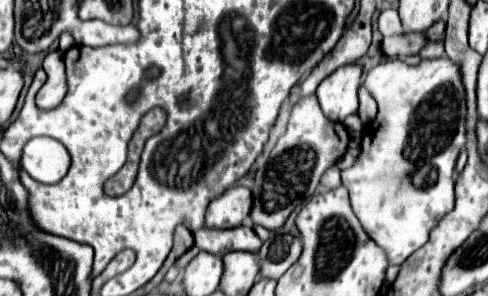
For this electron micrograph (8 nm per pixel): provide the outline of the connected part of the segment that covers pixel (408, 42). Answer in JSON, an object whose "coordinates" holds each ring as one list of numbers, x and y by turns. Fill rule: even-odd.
{"coordinates":[[406,32,400,36,386,36,382,40,382,52,388,58,404,58,404,56,418,54,426,46,426,42,428,38,416,32]]}

